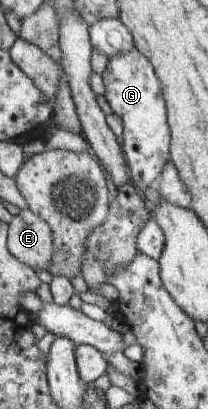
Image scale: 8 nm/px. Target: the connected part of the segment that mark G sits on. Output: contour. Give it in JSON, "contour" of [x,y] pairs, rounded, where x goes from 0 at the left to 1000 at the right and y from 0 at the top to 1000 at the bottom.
{"contour":[[[654,115],[524,139],[486,186],[500,235],[591,301],[587,364],[625,438],[692,467],[707,455],[750,452],[817,381],[822,325],[764,193],[716,144]]]}

